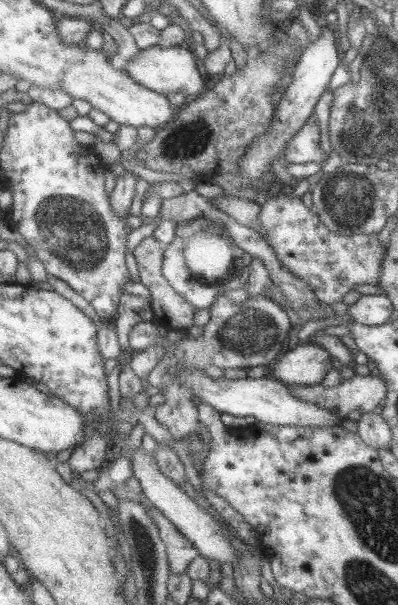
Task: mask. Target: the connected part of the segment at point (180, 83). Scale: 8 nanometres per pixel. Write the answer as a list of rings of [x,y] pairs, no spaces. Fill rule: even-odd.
[[[175,45],[169,48],[151,46],[144,48],[133,62],[122,62],[125,71],[143,87],[153,89],[157,93],[182,93],[187,100],[200,98],[207,92],[205,79],[197,61],[199,56],[185,45]]]

